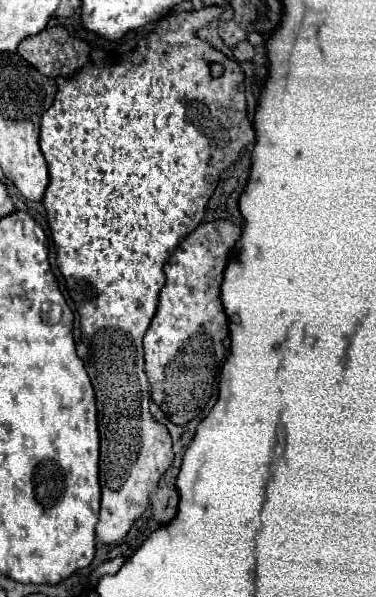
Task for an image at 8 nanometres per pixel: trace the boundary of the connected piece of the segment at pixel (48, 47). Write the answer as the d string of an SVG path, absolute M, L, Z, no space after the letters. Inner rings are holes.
M61 25L25 37L17 51L45 77L73 75L89 61L89 45Z

